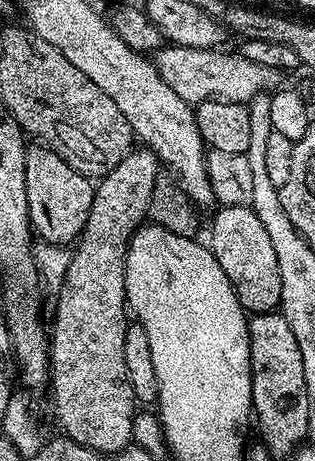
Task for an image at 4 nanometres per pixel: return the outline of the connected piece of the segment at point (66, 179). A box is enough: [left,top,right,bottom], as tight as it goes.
[25,144,95,247]

